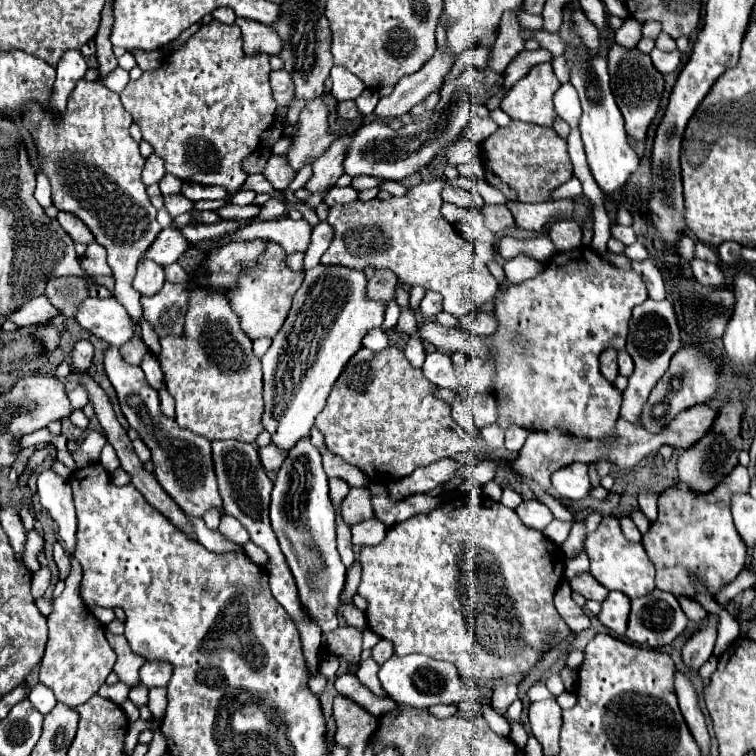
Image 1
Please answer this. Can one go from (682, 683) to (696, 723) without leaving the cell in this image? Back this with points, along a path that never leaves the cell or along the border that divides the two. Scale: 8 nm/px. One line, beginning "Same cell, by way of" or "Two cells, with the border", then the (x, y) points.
Same cell, by way of (690, 704)

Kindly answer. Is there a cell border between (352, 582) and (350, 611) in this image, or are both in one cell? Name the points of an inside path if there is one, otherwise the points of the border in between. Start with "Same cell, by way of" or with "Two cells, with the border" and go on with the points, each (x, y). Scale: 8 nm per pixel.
Two cells, with the border (343, 605), (345, 605), (345, 603), (349, 599), (353, 599)

